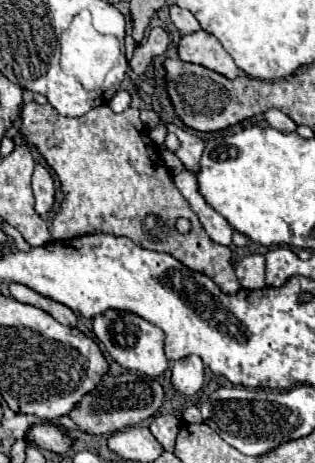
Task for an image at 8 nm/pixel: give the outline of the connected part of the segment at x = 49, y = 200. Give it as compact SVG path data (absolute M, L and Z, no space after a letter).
M35 165L33 179L31 179L33 195L35 195L35 211L39 215L47 215L55 203L55 183L47 167Z

